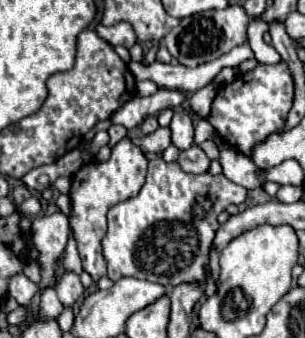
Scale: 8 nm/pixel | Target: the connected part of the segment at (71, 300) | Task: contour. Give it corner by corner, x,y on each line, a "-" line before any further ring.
64,271
56,291
58,291
58,299
64,303
64,307
72,307
76,303
76,299
84,293
84,287
82,287
80,277
74,271

